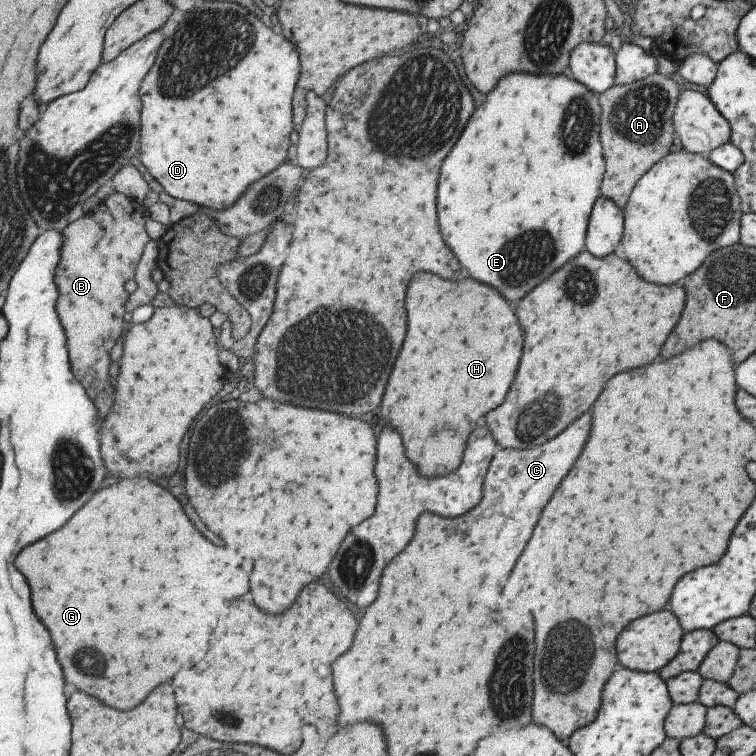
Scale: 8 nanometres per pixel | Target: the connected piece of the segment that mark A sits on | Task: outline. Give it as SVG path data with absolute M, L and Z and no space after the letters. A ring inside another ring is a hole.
M653 73L641 80L624 84L623 86L613 85L607 91L599 95L601 114L601 144L604 146L605 172L604 180L601 183L601 194L616 202L621 209L631 194L631 190L637 180L641 178L663 156L669 153L671 142L673 142L673 110L677 104L679 88L673 78L667 75Z

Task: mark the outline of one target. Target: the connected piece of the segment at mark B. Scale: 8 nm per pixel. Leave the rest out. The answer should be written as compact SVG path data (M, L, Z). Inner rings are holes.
M114 191L94 213L87 213L64 231L65 242L61 250L63 259L56 278L57 286L60 288L57 312L60 313L65 334L69 336L73 372L77 372L77 380L81 380L85 388L91 388L89 392L93 392L93 400L97 400L97 408L101 408L101 420L105 420L115 406L117 390L111 384L111 350L115 348L125 326L125 304L130 296L125 290L125 282L136 276L145 247L151 240L145 228L148 217L149 213L143 204Z

